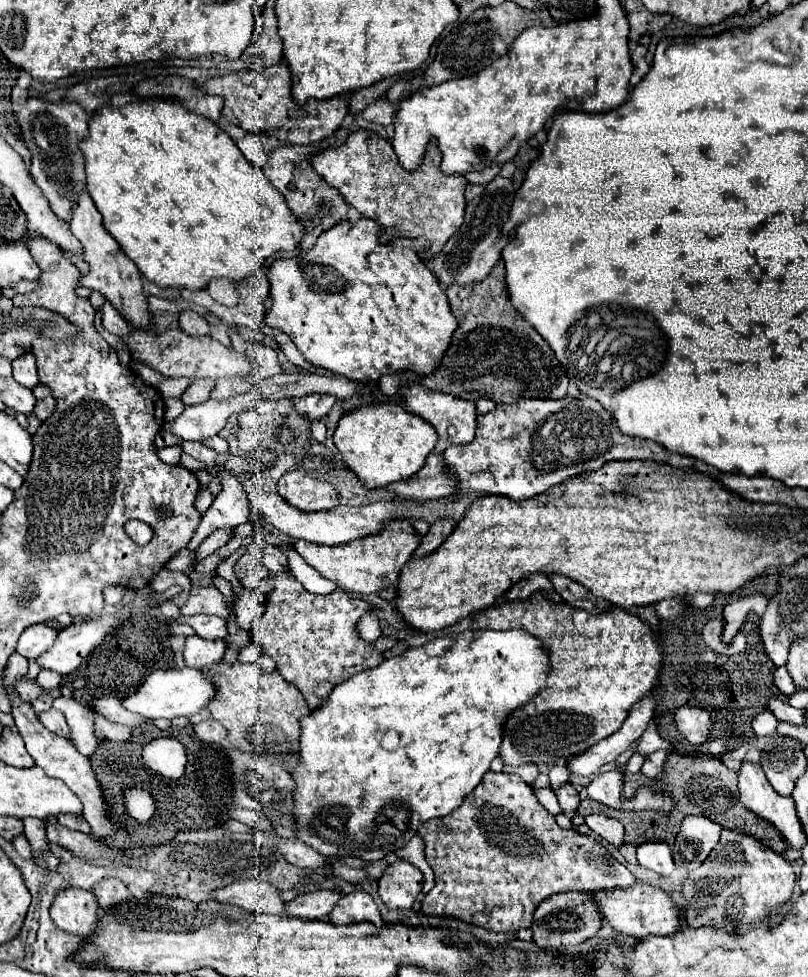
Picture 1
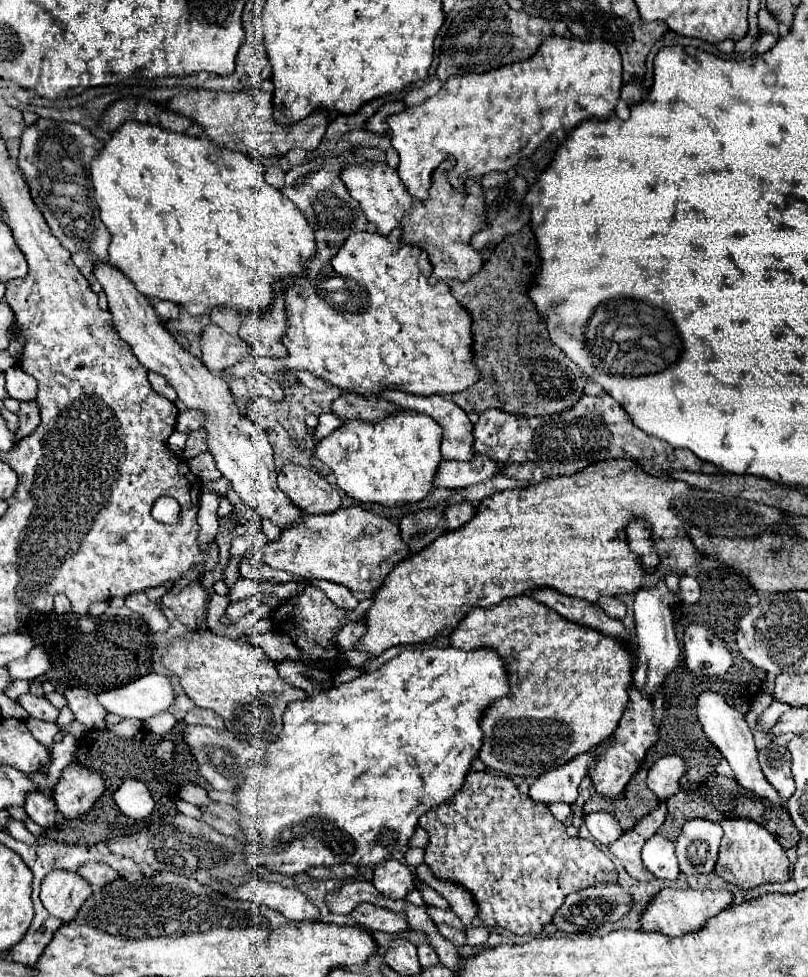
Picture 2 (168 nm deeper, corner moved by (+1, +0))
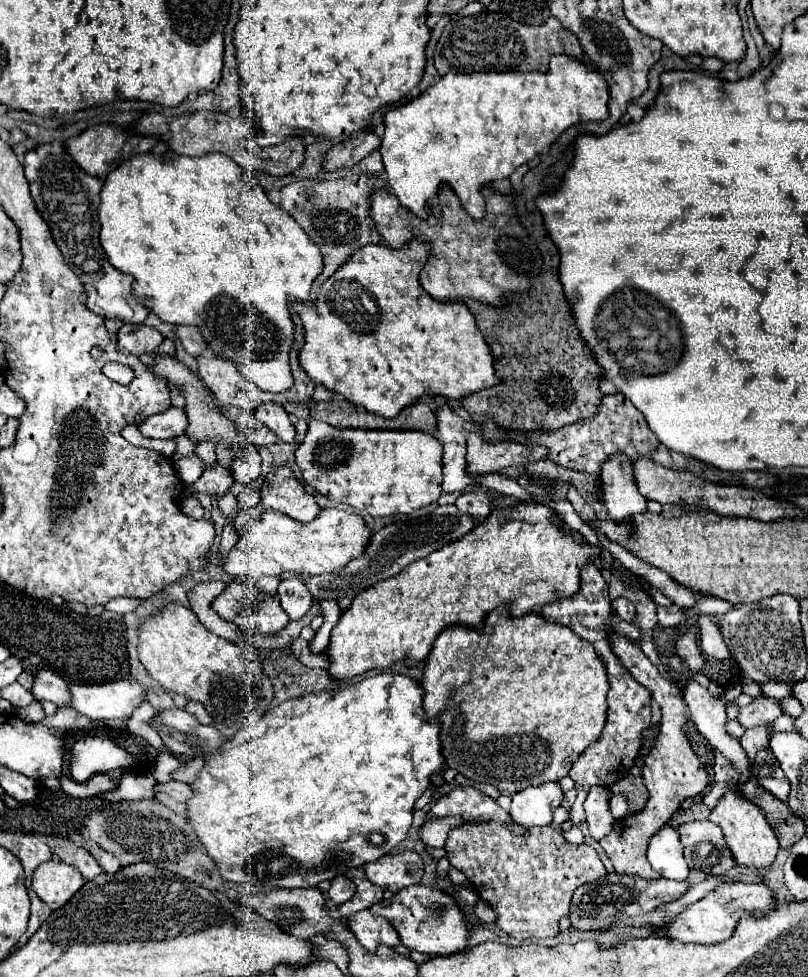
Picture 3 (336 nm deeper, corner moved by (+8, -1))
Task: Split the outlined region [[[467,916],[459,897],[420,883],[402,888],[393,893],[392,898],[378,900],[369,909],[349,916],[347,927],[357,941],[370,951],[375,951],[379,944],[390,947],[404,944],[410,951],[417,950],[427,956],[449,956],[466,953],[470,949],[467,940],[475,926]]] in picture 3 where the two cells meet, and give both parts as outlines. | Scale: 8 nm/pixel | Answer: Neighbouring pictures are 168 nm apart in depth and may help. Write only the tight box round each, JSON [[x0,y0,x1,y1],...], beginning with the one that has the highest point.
[[370,884,473,956],[347,909,400,951]]

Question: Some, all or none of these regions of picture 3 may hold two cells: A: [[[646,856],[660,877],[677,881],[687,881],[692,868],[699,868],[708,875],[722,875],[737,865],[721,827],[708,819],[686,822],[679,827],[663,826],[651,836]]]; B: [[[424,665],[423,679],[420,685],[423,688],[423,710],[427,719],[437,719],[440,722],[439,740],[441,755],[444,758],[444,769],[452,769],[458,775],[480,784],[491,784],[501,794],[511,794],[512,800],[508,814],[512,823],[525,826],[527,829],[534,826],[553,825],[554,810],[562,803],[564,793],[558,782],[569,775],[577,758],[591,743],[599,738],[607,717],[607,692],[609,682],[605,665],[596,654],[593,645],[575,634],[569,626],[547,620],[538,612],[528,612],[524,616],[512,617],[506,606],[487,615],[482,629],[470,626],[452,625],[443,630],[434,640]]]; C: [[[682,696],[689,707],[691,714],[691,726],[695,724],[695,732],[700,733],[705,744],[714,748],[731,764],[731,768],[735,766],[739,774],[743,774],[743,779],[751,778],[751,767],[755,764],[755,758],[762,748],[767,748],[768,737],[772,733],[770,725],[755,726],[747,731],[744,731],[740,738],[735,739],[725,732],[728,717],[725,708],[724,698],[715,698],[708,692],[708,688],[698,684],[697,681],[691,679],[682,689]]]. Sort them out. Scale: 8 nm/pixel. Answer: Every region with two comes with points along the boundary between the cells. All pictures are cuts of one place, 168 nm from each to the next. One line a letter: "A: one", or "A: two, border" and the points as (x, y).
A: two, border (678, 827), (677, 831), (683, 847), (683, 856), (689, 869)
B: two, border (557, 783), (555, 781), (546, 781), (539, 785), (529, 785), (511, 794)
C: two, border (738, 738), (739, 745), (747, 756), (750, 767)

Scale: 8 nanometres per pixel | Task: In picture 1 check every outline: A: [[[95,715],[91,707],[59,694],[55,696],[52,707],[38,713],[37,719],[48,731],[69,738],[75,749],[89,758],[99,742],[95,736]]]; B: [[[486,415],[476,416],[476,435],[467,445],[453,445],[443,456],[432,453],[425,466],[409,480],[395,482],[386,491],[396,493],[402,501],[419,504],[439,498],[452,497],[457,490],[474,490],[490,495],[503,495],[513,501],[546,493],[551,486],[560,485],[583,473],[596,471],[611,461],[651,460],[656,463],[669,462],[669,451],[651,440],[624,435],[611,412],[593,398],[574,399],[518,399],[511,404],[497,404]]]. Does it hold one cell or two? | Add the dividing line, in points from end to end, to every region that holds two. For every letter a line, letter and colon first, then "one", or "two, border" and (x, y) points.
A: two, border (52, 707), (56, 708), (64, 716), (69, 732), (68, 737)
B: two, border (443, 456), (444, 467), (455, 480), (458, 488)

